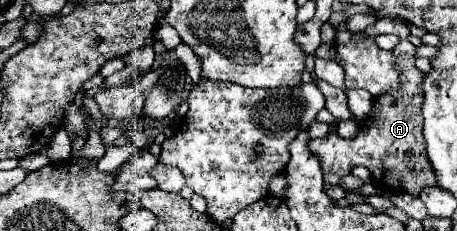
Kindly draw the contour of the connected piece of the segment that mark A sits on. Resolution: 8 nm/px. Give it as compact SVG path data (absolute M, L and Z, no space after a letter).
M401 40L393 54L397 58L397 64L401 66L401 90L397 94L383 94L381 98L375 98L371 114L367 116L365 128L359 130L359 134L353 140L346 140L333 134L327 134L325 138L315 138L309 142L313 146L313 154L321 158L321 168L325 182L331 186L337 186L343 176L351 174L353 166L365 166L373 174L373 182L381 188L393 188L393 190L405 190L413 196L419 196L423 188L435 186L437 176L433 172L433 166L427 158L425 140L421 140L423 130L423 72L415 66L417 60L417 48L409 40Z

